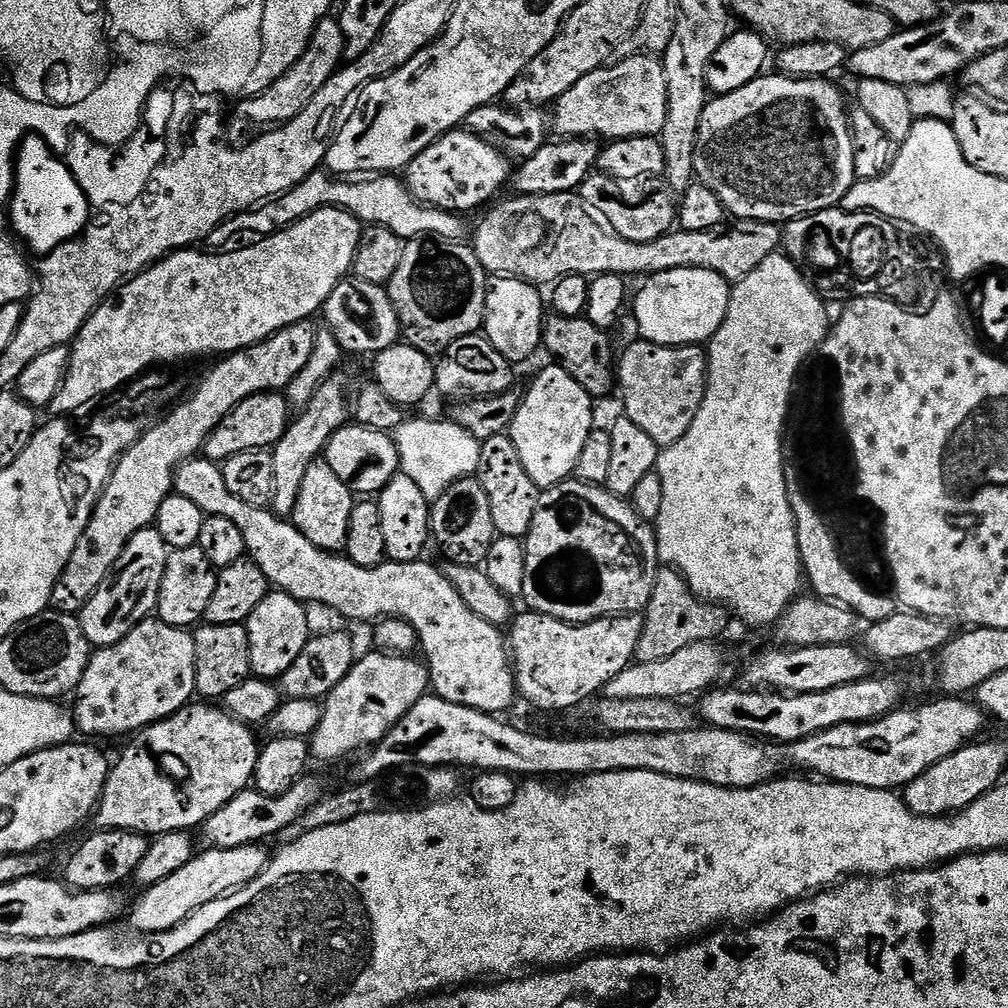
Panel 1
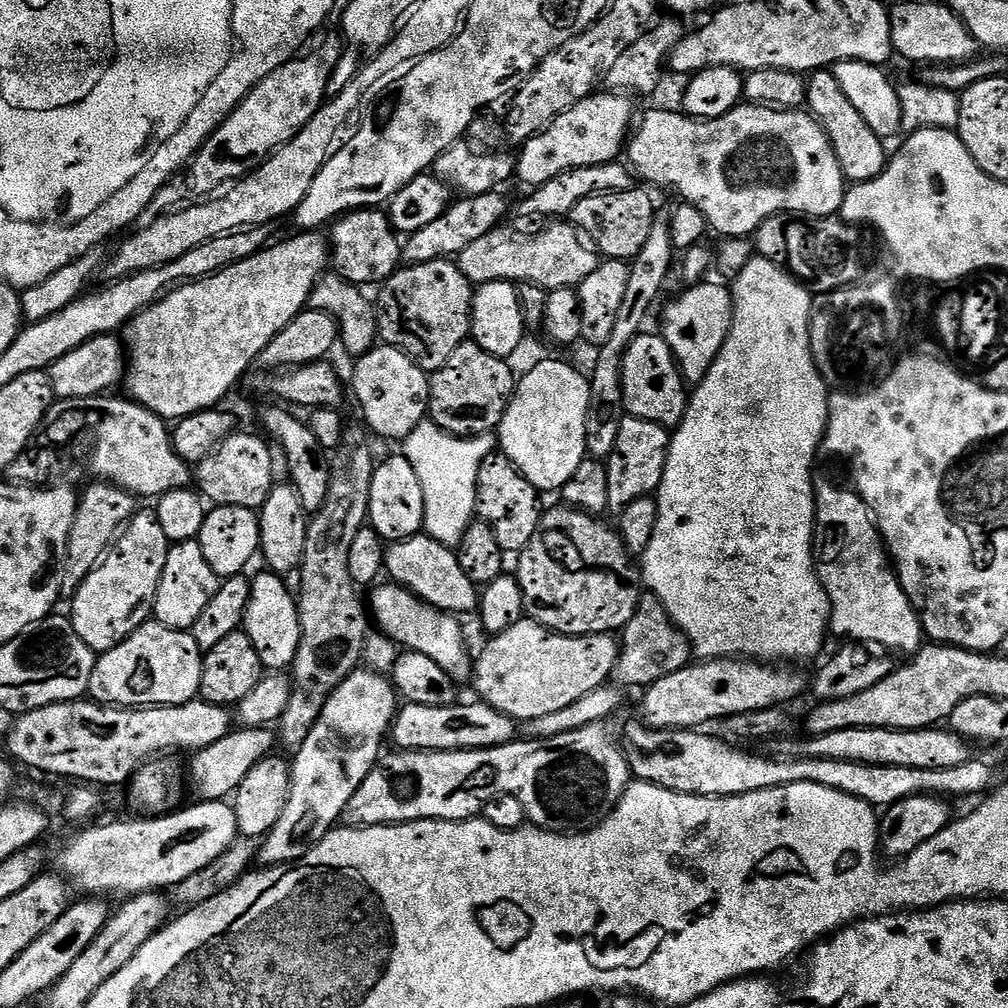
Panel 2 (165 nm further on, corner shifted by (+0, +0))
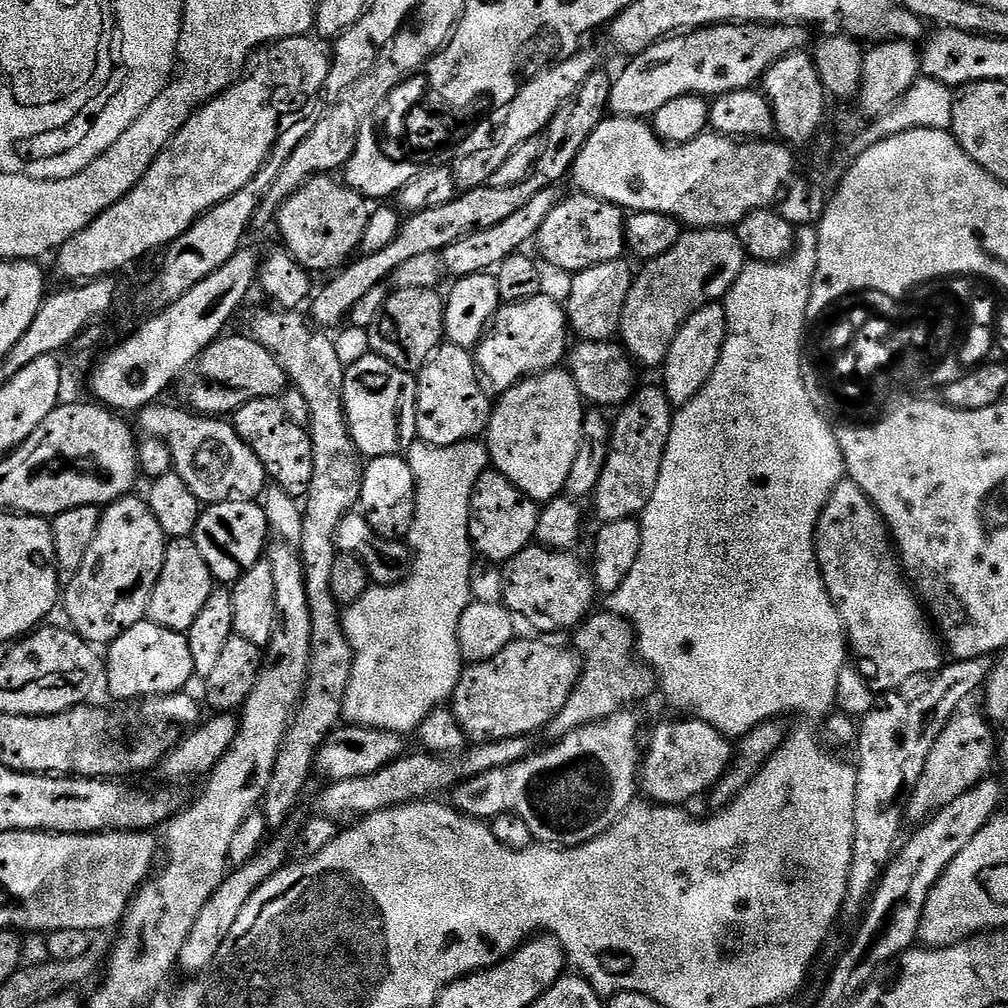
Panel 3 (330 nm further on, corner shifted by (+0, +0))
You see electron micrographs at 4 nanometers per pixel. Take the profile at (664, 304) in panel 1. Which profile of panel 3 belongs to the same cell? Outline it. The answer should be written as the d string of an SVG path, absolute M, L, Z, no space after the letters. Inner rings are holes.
M717 302L702 306L678 330L674 342L670 346L668 356L664 359L662 387L668 396L668 401L676 408L686 406L710 382L710 374L714 374L714 366L718 366L718 358L722 358L722 346L726 342L728 319L723 303Z

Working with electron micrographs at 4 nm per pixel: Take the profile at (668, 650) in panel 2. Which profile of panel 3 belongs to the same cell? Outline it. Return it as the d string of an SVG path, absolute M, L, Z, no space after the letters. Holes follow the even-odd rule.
M607 610L597 611L575 629L575 651L582 661L580 681L562 706L562 710L548 725L547 735L559 738L578 730L587 724L597 724L599 720L610 718L610 714L640 706L643 700L658 692L658 677L638 655L636 629L624 616Z

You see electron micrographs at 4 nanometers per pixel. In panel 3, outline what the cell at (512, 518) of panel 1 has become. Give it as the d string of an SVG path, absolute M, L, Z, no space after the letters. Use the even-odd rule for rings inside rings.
M485 470L478 478L472 491L470 514L468 515L468 536L472 547L480 552L485 561L507 562L517 556L523 548L535 541L541 505L531 500L518 486L511 484L503 474Z

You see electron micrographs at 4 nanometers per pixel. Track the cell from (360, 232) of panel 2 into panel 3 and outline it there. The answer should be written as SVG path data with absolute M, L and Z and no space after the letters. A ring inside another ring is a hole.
M325 174L307 180L289 200L281 204L278 213L283 247L300 263L301 268L312 274L339 270L361 251L366 226L374 211L368 197L348 187L343 179L336 178Z

